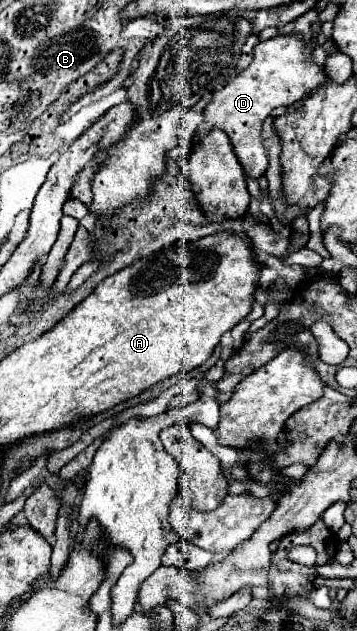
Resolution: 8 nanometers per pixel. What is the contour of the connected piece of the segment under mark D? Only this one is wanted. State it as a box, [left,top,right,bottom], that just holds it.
[196,36,328,178]

